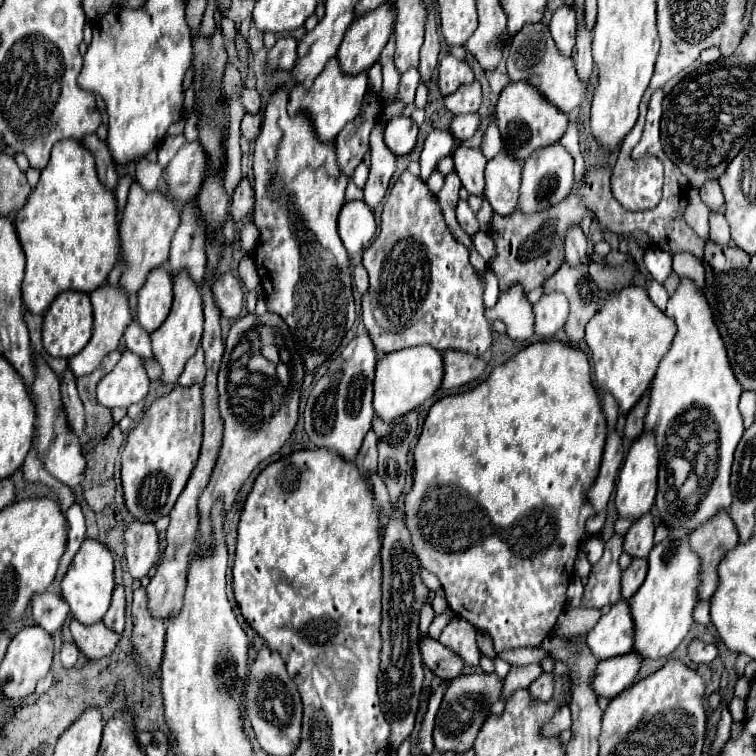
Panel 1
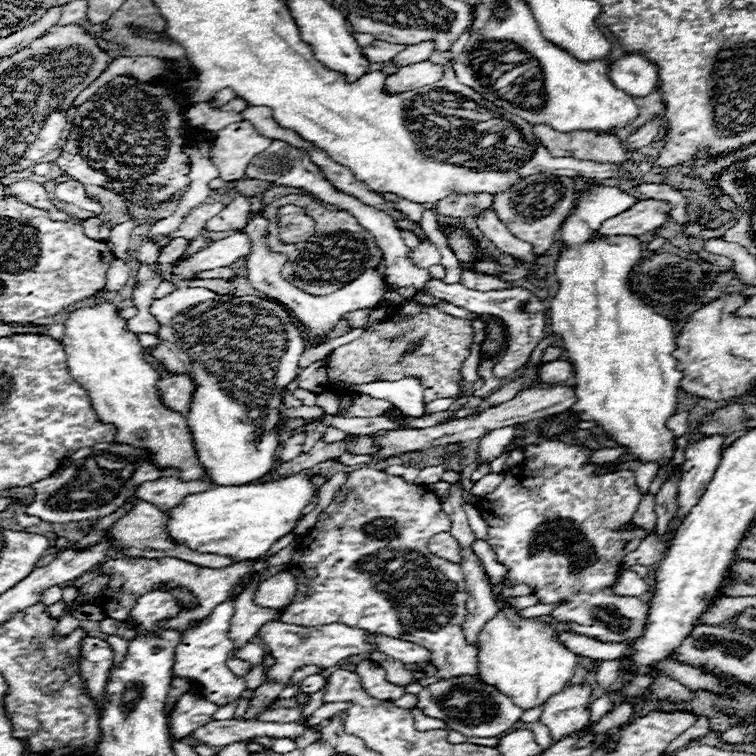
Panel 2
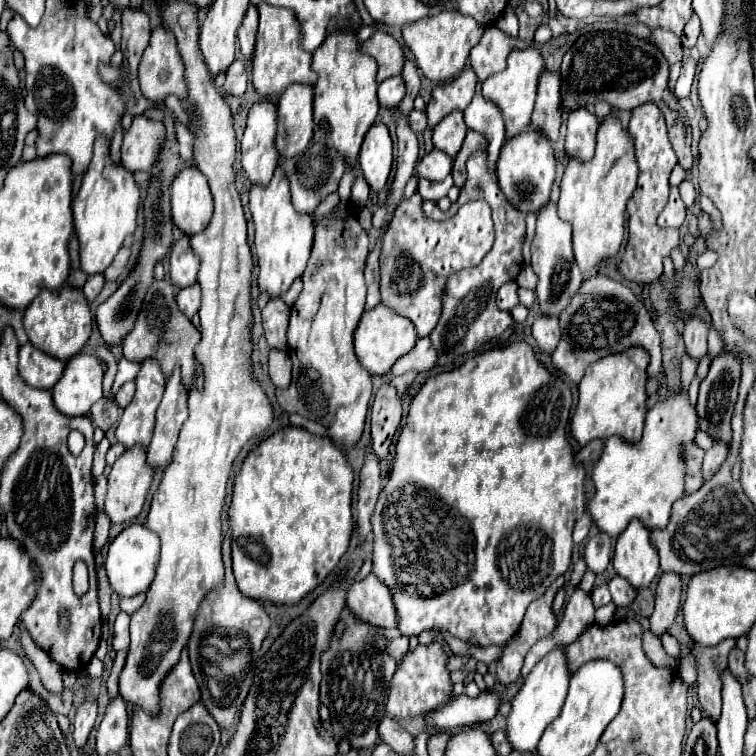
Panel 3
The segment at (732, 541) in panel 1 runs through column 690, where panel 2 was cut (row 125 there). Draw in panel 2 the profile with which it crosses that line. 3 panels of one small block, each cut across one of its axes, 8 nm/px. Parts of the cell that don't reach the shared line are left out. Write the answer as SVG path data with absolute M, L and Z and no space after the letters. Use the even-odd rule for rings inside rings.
M534 124L534 136L552 152L552 156L572 156L578 160L622 164L628 160L620 138L598 132L556 132L550 126Z

